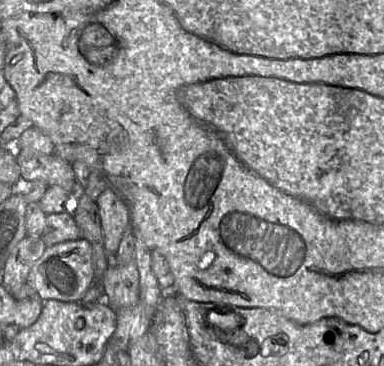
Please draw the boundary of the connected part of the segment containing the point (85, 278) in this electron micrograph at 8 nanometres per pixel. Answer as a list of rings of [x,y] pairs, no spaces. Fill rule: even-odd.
[[[83,238],[47,247],[40,259],[32,266],[27,278],[27,284],[37,292],[42,301],[80,303],[94,283],[93,248]]]

